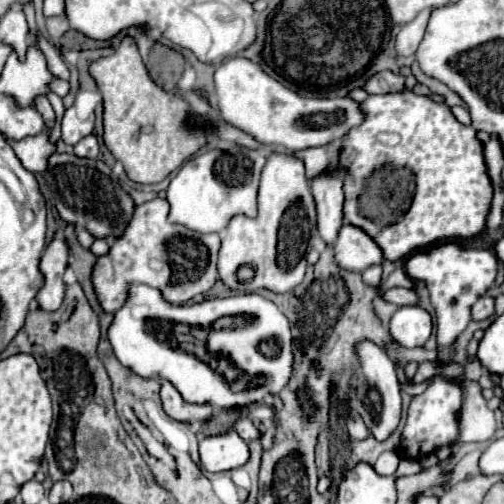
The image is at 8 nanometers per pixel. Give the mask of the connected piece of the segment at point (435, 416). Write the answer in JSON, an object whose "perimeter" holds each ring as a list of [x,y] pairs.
{"perimeter":[[[435,377],[433,385],[423,395],[417,395],[409,405],[407,425],[403,431],[403,441],[399,445],[399,451],[403,451],[401,455],[409,459],[421,459],[443,445],[455,443],[459,435],[459,423],[457,423],[459,409],[461,409],[461,385]]]}

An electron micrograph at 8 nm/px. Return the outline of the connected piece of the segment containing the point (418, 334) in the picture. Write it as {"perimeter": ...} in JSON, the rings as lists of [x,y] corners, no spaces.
{"perimeter":[[[419,305],[399,307],[397,313],[391,317],[389,331],[401,347],[423,347],[425,341],[431,337],[433,321],[431,315]]]}

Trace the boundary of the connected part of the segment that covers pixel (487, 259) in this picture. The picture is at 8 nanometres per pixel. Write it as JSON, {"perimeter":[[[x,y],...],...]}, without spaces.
{"perimeter":[[[443,241],[409,255],[405,261],[405,271],[409,277],[427,283],[431,303],[437,311],[437,349],[441,361],[445,363],[451,353],[451,343],[471,321],[473,303],[483,297],[485,291],[493,285],[499,271],[499,261],[487,249],[467,247],[461,241]]]}

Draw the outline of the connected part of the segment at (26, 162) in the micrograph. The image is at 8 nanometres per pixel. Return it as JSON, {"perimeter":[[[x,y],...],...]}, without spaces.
{"perimeter":[[[47,133],[37,137],[25,137],[21,141],[9,141],[15,155],[23,163],[23,167],[31,173],[43,173],[47,169],[47,157],[55,151],[55,145],[49,143]]]}

